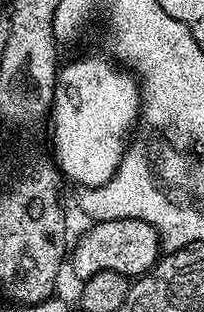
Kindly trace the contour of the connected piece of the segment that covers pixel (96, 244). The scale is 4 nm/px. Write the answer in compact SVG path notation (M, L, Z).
M105 219L91 225L91 228L79 239L75 252L70 252L69 267L75 270L79 281L86 281L94 274L108 270L109 273L117 273L126 277L138 277L146 275L161 258L161 244L159 234L146 223L144 219Z

